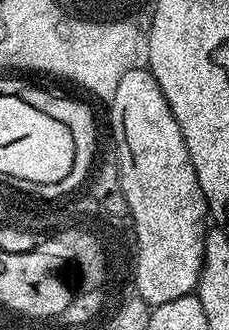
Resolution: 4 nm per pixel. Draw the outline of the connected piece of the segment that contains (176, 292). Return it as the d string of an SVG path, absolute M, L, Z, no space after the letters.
M146 67L135 68L133 71L128 72L127 77L123 78L122 84L119 84L117 95L109 102L109 109L111 109L111 115L109 113L110 132L113 134L116 148L122 150L123 186L127 188L127 197L131 200L135 221L138 222L139 227L140 239L138 239L138 242L140 244L138 245L137 267L134 273L134 292L145 304L152 307L164 305L165 303L173 303L173 299L192 296L196 292L199 276L201 275L201 267L203 266L203 239L205 236L205 224L203 225L203 220L208 220L209 210L205 195L201 191L201 183L197 183L197 171L193 171L193 159L189 155L189 147L185 147L185 135L181 135L181 127L177 127L177 119L173 119L173 111L161 91L157 79L151 74L150 69Z

